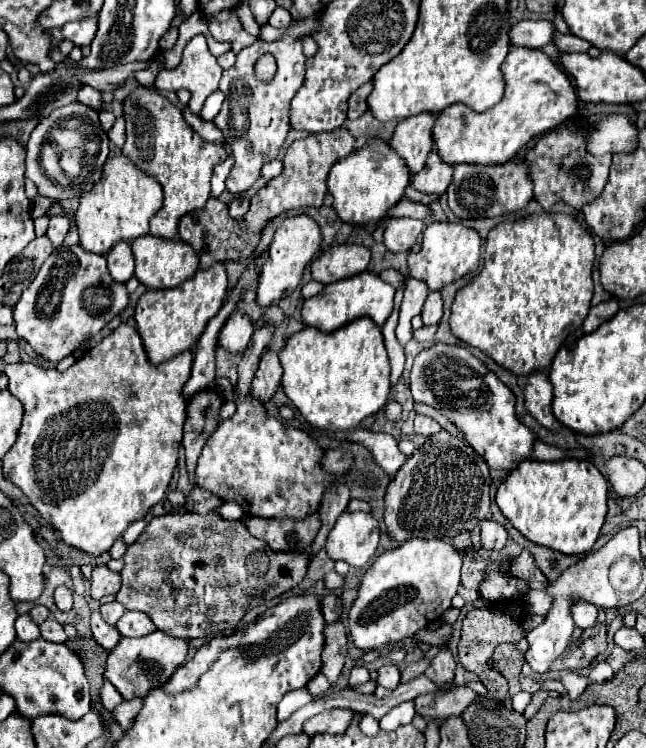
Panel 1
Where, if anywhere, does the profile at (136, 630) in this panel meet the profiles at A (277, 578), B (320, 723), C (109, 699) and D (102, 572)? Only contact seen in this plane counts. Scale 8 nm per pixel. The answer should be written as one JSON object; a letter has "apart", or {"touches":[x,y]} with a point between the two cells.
{"A":{"touches":[146,614]},"B":"apart","C":"apart","D":"apart"}

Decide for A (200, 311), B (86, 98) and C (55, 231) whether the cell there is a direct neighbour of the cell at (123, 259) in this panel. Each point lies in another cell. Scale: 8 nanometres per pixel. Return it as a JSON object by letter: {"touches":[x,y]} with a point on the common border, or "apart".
{"A":"apart","B":"apart","C":"apart"}

